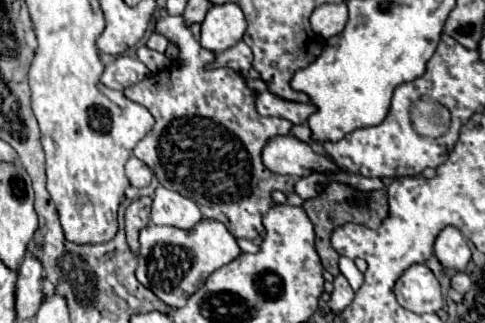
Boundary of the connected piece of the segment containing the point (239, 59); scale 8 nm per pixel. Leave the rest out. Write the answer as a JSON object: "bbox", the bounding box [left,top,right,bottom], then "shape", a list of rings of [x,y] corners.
{"bbox":[206,41,252,77],"shape":[[[240,41],[238,45],[230,47],[228,51],[218,53],[218,55],[214,57],[214,61],[212,61],[210,65],[206,65],[206,69],[228,67],[228,69],[234,69],[236,73],[240,73],[240,75],[246,77],[248,69],[252,67],[250,63],[252,63],[252,51],[250,51],[250,47],[248,47],[244,41]]]}

